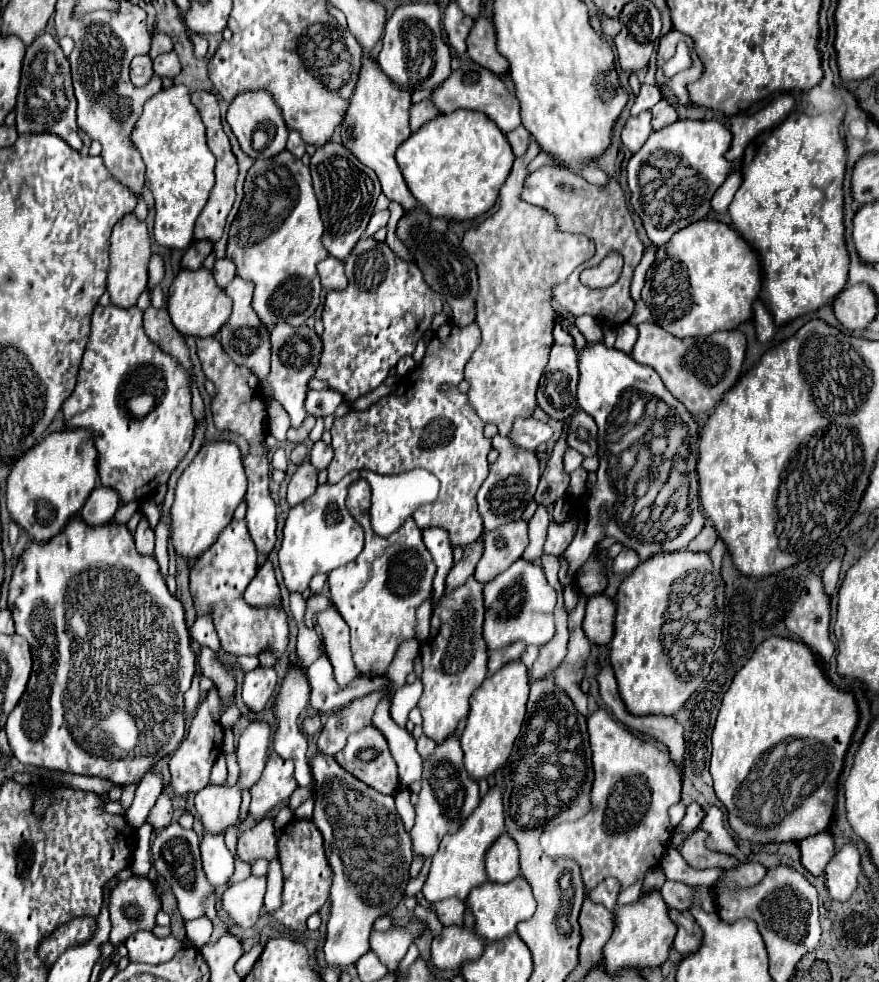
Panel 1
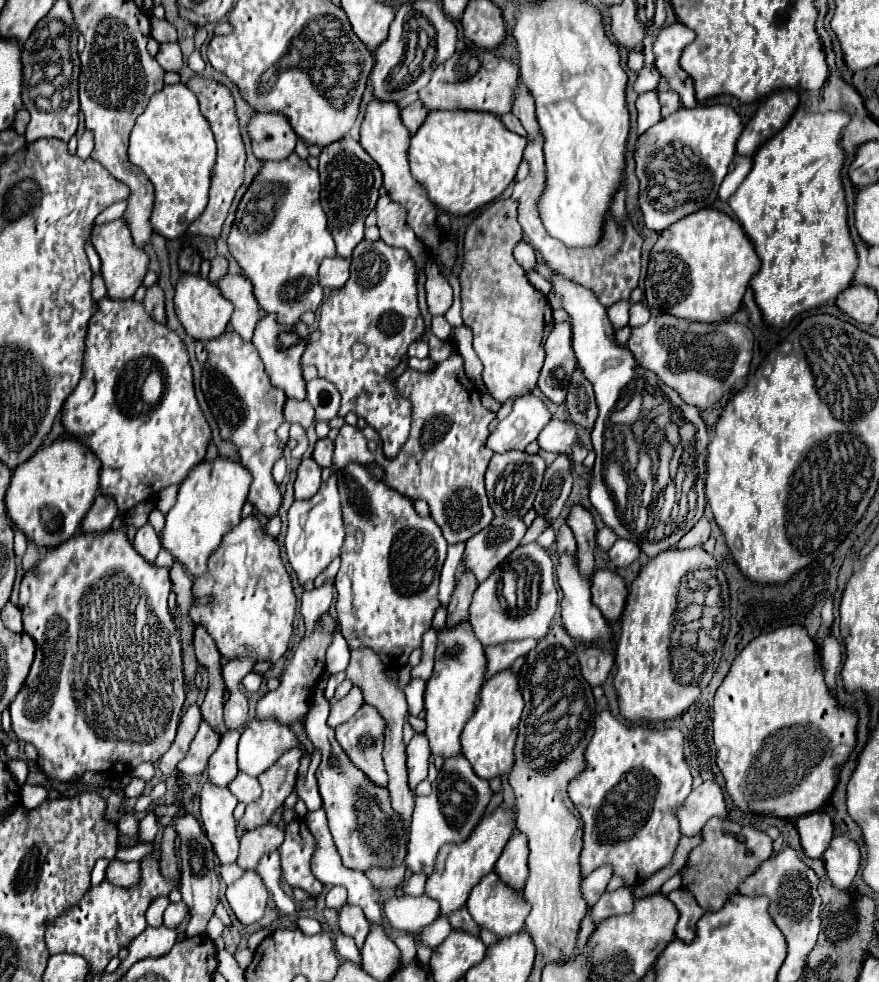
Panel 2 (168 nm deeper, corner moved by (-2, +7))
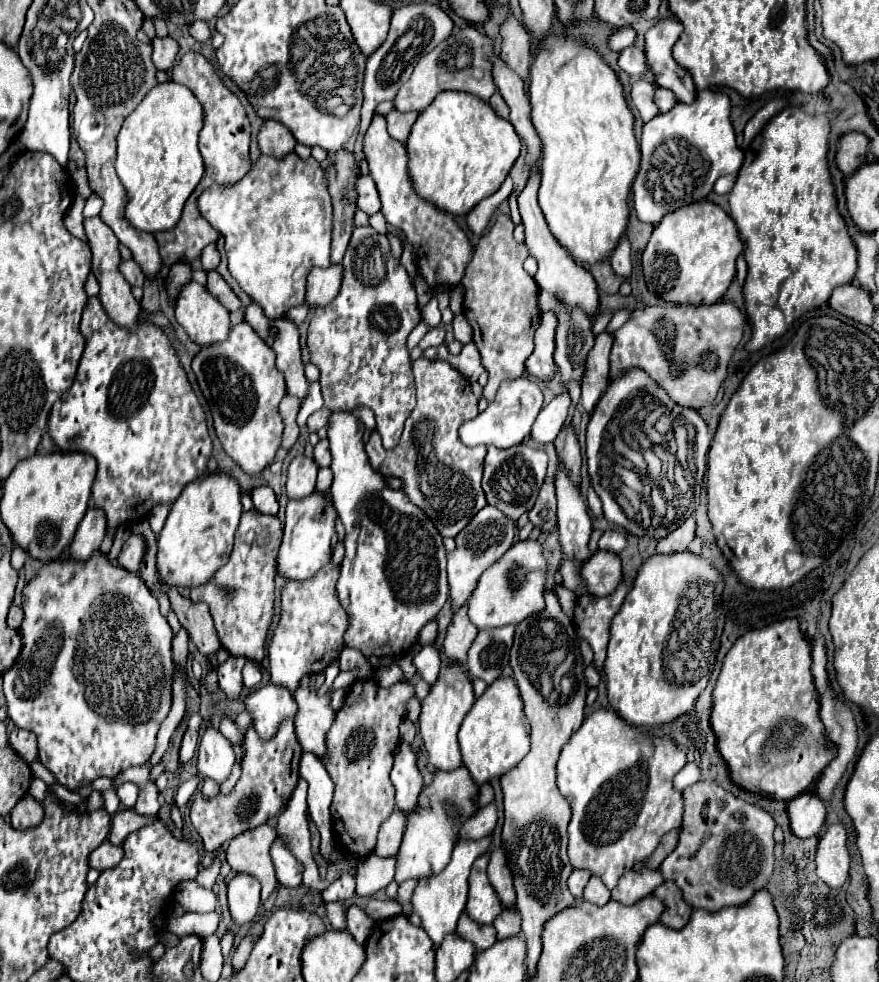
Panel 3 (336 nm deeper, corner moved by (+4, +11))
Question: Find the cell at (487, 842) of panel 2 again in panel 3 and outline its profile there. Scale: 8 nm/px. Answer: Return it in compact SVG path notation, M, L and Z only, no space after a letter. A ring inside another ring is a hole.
M484 837L480 841L460 841L460 843L456 843L450 865L442 873L432 875L428 879L422 879L418 883L418 887L414 889L414 897L412 897L414 913L420 915L422 925L430 933L430 939L434 941L436 947L438 947L438 943L442 943L442 939L446 935L456 933L456 923L458 923L458 919L460 919L460 915L464 911L464 905L466 905L470 867L478 859L478 855L484 855L488 851L488 847L490 847L488 837Z

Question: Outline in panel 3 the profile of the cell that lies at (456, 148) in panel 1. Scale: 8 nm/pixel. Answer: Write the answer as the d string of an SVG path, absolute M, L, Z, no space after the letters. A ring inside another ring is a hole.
M444 91L418 115L406 141L412 187L438 209L468 215L474 205L500 189L520 147L522 141L512 123L498 117L486 101L464 91Z

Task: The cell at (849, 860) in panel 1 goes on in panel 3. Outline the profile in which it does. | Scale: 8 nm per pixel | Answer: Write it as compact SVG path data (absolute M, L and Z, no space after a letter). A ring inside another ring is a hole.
M842 823L828 825L818 843L816 873L828 887L842 887L848 879L850 855L846 847L846 829Z

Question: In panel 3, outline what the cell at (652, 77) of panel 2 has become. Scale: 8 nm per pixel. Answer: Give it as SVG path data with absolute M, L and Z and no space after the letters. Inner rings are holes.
M626 47L618 55L618 65L624 69L628 75L642 75L646 71L646 57L638 47Z

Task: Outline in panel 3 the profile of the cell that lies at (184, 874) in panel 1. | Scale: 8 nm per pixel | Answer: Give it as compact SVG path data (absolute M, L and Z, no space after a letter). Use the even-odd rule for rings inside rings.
M186 881L176 889L176 901L186 909L186 911L198 911L198 913L208 913L214 911L218 899L216 893L210 889L200 887L196 881Z

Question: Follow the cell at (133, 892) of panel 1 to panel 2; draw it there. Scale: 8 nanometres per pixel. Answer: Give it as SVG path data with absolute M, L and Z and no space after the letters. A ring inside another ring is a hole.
M110 861L106 879L116 887L136 887L136 883L140 883L140 863Z

